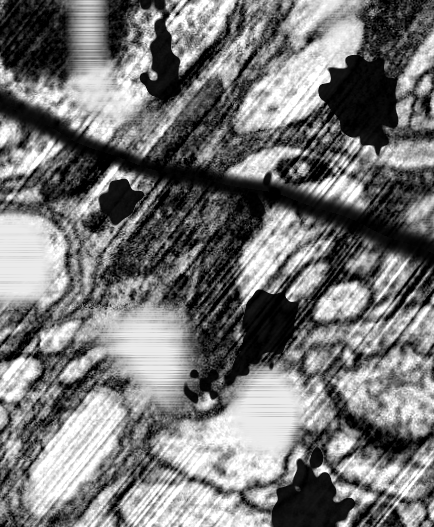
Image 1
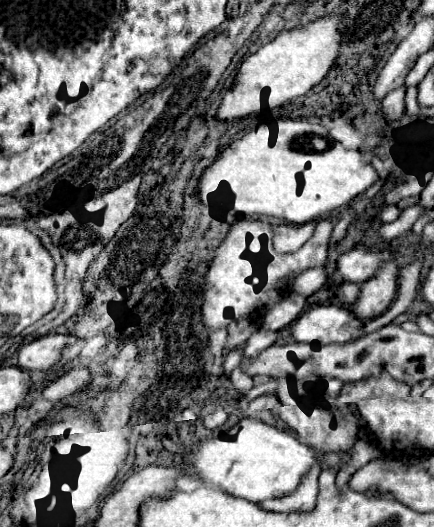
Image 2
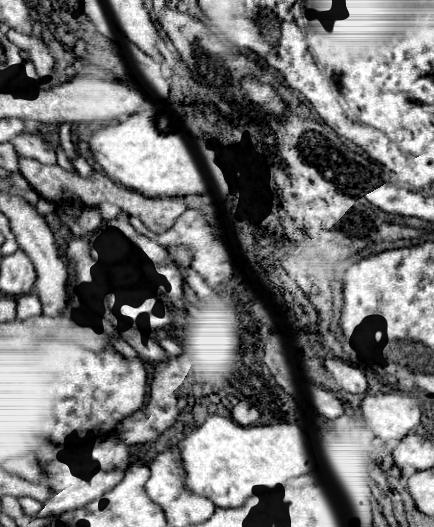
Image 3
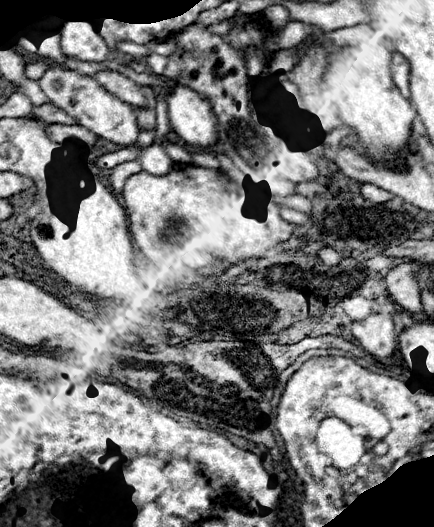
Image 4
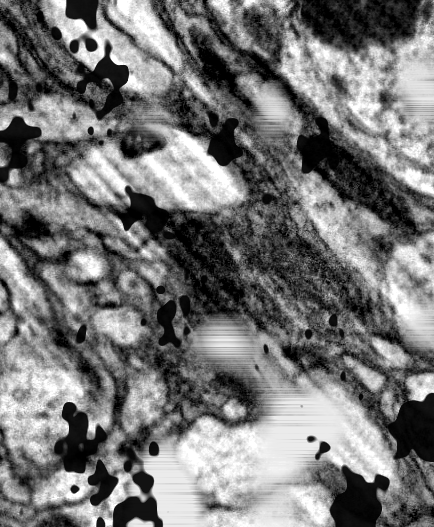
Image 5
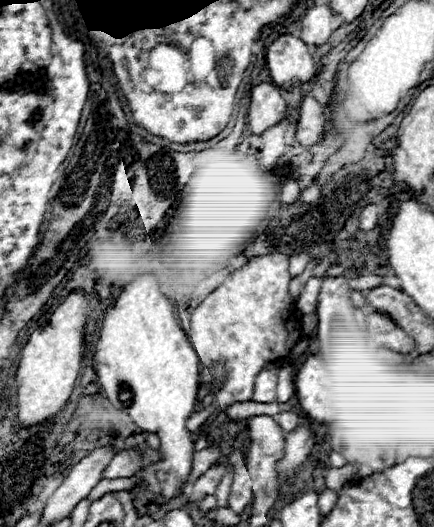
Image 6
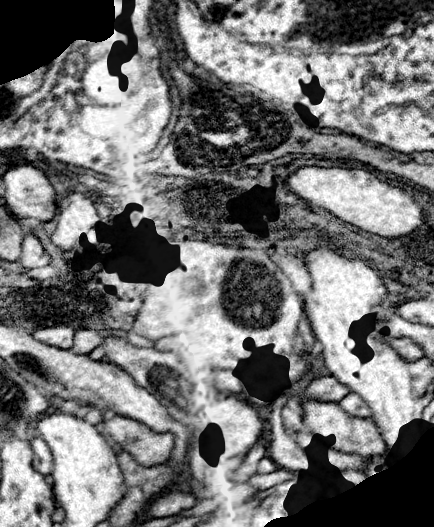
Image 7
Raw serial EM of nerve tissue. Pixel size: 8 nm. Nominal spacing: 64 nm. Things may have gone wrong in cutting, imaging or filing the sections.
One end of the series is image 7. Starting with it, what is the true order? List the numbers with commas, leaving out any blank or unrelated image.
7, 4, 6, 2, 1, 3, 5

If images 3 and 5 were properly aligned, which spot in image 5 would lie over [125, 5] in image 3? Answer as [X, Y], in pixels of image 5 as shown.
[133, 8]

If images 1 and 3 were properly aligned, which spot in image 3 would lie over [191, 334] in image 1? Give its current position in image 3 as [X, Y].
[259, 352]

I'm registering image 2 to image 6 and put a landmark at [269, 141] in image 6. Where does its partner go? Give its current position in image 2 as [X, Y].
[82, 347]

